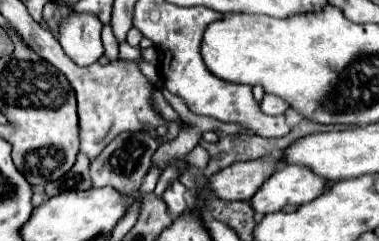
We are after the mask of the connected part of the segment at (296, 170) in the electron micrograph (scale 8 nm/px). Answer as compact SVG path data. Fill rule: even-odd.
M283 166L257 190L253 210L257 214L271 214L285 206L301 206L325 194L327 188L329 180L307 166Z

